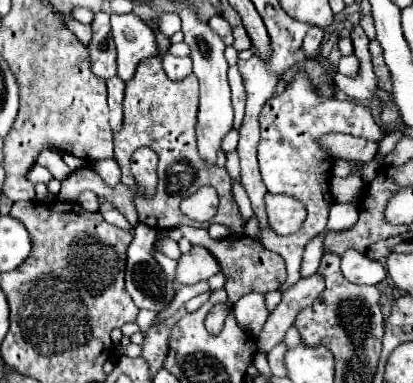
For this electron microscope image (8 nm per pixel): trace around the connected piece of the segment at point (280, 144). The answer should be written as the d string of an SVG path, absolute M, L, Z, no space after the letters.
M296 72L296 80L292 80L292 84L286 84L284 92L278 94L278 96L272 96L268 100L268 104L264 104L262 112L260 112L260 146L258 146L258 162L260 162L260 174L262 174L262 180L268 188L268 192L274 192L274 194L290 194L290 196L296 196L300 198L306 208L308 208L308 218L304 222L304 226L294 232L294 234L288 234L288 236L280 236L276 232L264 232L260 230L260 238L262 238L262 244L264 248L280 254L286 262L286 268L288 268L288 278L286 278L286 284L280 286L280 290L286 290L288 286L292 286L298 278L300 278L300 266L302 266L302 254L304 254L304 246L316 236L320 234L324 228L326 228L326 220L328 220L328 212L330 212L330 206L334 204L334 198L330 196L330 180L332 178L332 162L334 162L334 156L328 154L322 146L320 146L320 138L324 134L352 134L355 137L363 137L368 140L380 141L385 137L385 134L380 130L378 126L376 129L376 122L370 114L370 108L356 102L356 100L340 100L340 98L332 98L328 100L326 96L316 96L316 90L312 88L312 82L308 82L308 74L306 72Z

